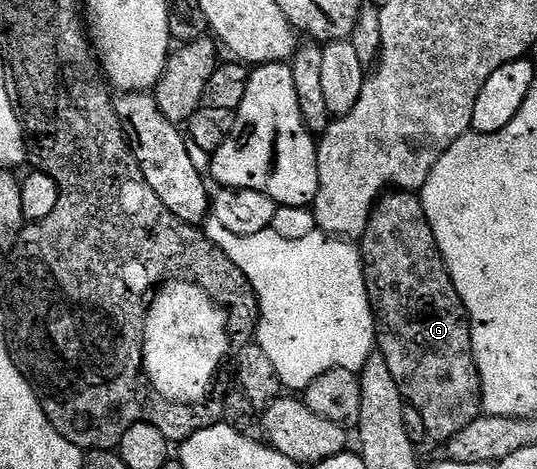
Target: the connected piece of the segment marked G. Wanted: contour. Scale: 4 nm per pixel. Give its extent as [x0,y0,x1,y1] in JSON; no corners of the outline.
[359,192,482,444]

